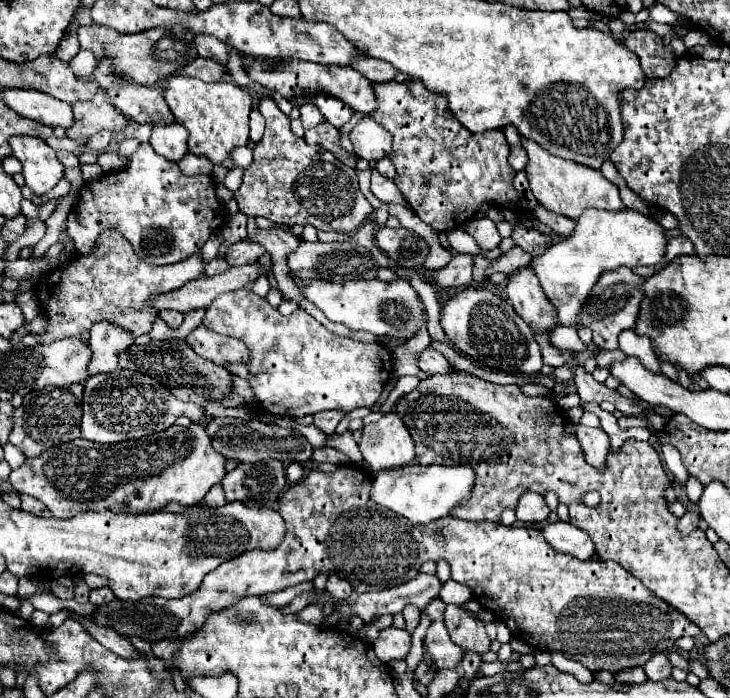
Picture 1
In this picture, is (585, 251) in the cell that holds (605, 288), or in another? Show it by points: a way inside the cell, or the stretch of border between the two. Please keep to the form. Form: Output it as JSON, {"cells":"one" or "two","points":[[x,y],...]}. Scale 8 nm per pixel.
{"cells":"two","points":[[592,342],[591,327],[584,325],[580,319],[580,313],[587,303],[591,290],[599,281],[601,274],[622,267],[632,269]]}

